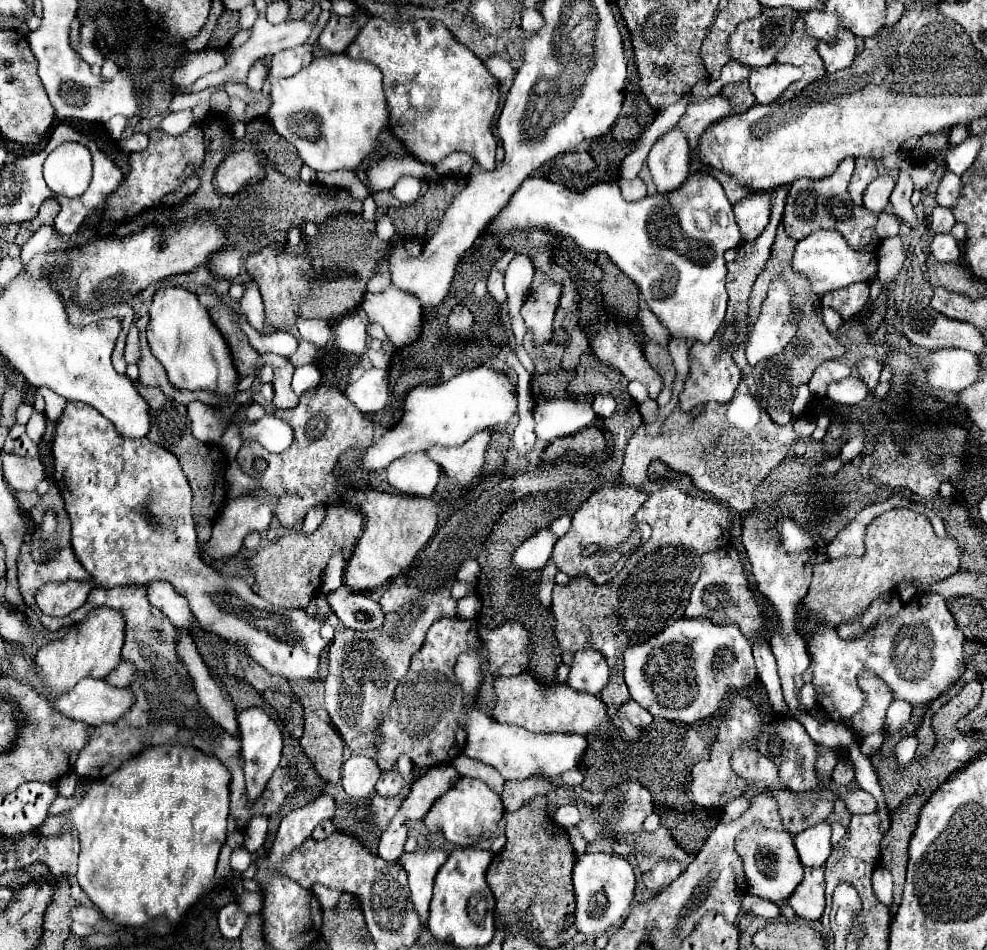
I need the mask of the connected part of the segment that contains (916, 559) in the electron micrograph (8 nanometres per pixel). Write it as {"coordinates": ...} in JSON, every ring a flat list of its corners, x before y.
{"coordinates":[[892,509,882,513,868,527,864,543,864,557,828,559,816,565,804,605,822,617,822,625,836,627,840,621,860,617,880,593,896,589,904,579,948,579,958,571,962,557,962,547,954,537,938,537,930,521,912,509]]}

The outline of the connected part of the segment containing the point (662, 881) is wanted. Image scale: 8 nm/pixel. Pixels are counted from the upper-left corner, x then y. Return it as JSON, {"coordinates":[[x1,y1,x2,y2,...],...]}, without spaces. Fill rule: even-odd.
{"coordinates":[[660,859,650,871,642,875,642,881,650,891,656,893,668,887,680,873,682,873,682,865,676,859]]}

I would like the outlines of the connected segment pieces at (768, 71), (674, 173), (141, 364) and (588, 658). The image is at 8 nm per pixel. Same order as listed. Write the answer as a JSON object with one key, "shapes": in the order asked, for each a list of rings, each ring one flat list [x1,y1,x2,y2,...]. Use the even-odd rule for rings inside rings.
{"shapes":[[[776,63,776,65,752,69,748,83,756,101,766,105,766,103,774,103,800,77,802,73,794,65]],[[678,125,654,143,648,153,648,167,658,193,670,193,684,185,690,175,690,147]],[[148,314,136,319,138,331,140,331,140,359,138,359,138,363,136,363,138,369,140,369,140,383,150,385,150,387,160,387,168,397,180,401,182,405,186,405,186,403,190,403,190,401,196,401,196,399,200,399,202,403,208,403,208,405,218,405,218,403,222,405,222,403,226,403,228,399,218,399,218,397,214,397,212,393,204,393,204,391,180,393,178,389,172,389,168,377,164,375,164,367,162,367,160,361,156,361,156,357,152,357,152,353,150,353,150,346,146,335,148,323]],[[584,649,574,655,574,663,568,675,568,685,574,691,600,695,602,689,608,685,608,677,610,677,610,669,602,653,594,649]]]}

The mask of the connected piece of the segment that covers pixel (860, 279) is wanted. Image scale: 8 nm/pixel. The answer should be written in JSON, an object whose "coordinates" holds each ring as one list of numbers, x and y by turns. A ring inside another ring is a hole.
{"coordinates":[[816,231,802,239,796,245,792,267,796,267,798,273,808,275,814,293,818,293,820,297,830,291,844,289,852,283,870,283,878,275,878,259,874,253,856,253,854,249,850,249,844,237,840,237,840,233,832,231]]}

